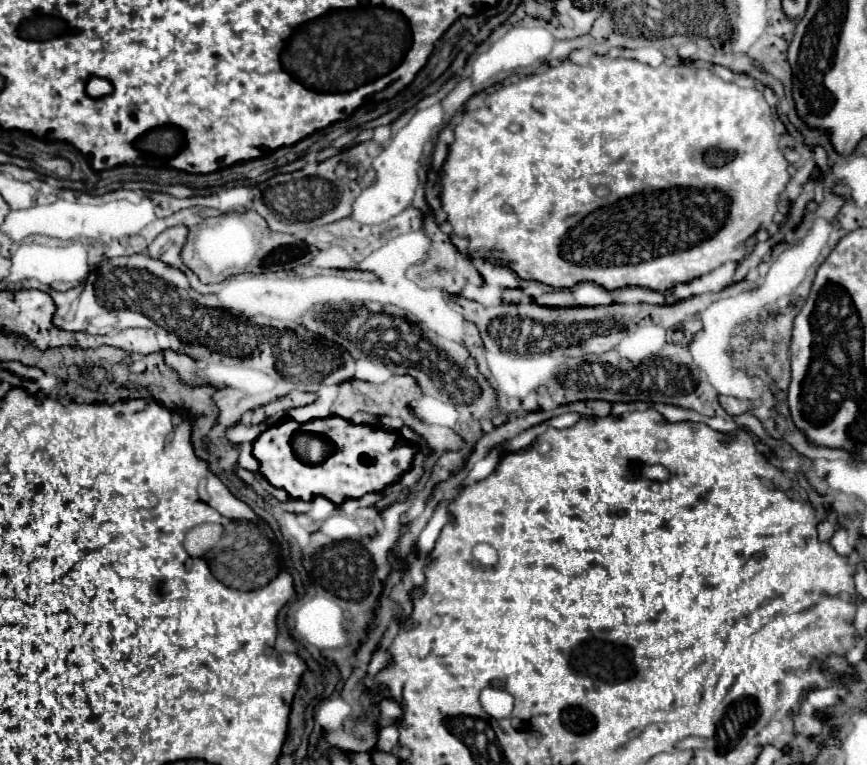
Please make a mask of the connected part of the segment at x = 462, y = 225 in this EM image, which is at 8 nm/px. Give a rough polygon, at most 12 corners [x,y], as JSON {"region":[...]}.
{"region":[[565,60],[463,112],[469,258],[665,292],[789,182],[761,90]]}

